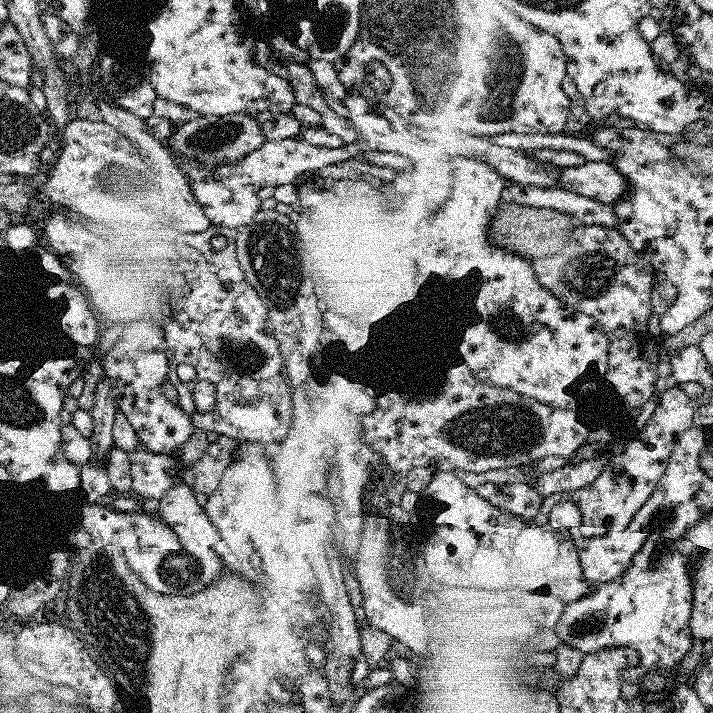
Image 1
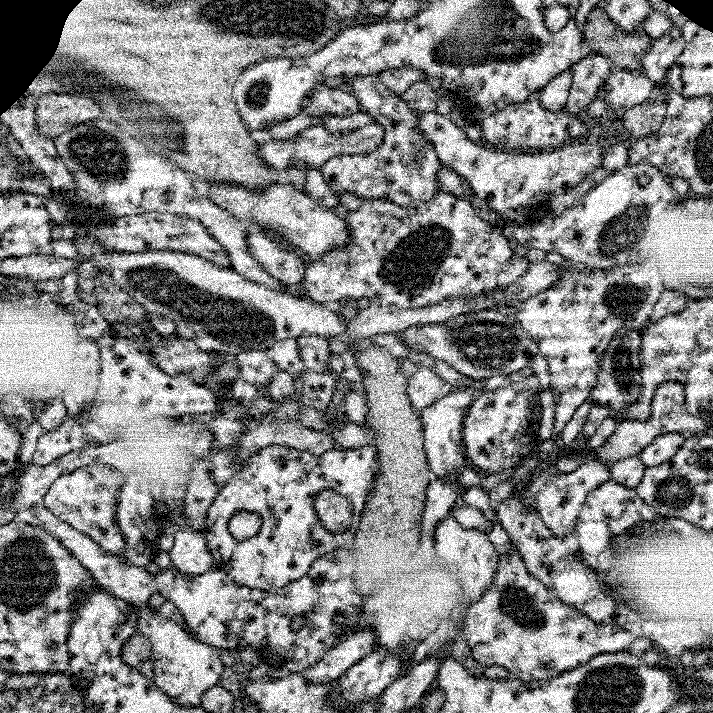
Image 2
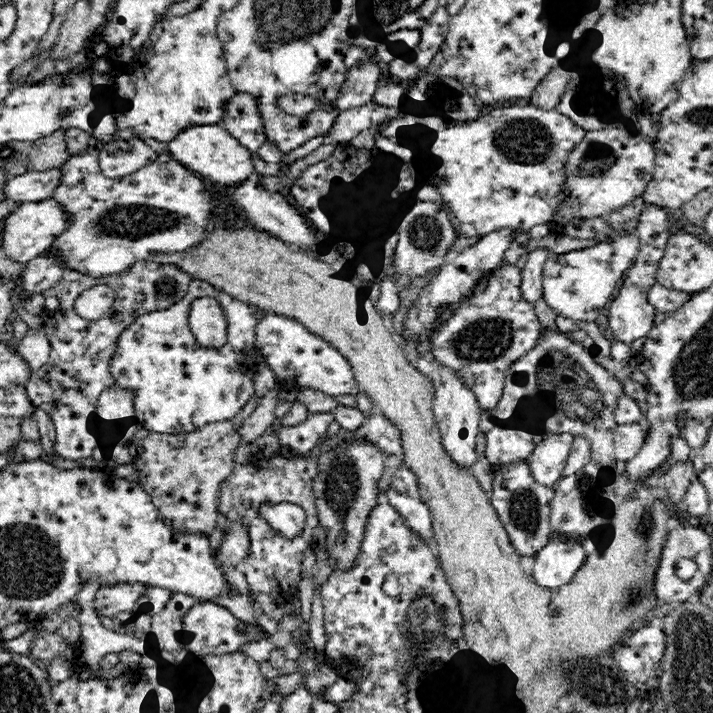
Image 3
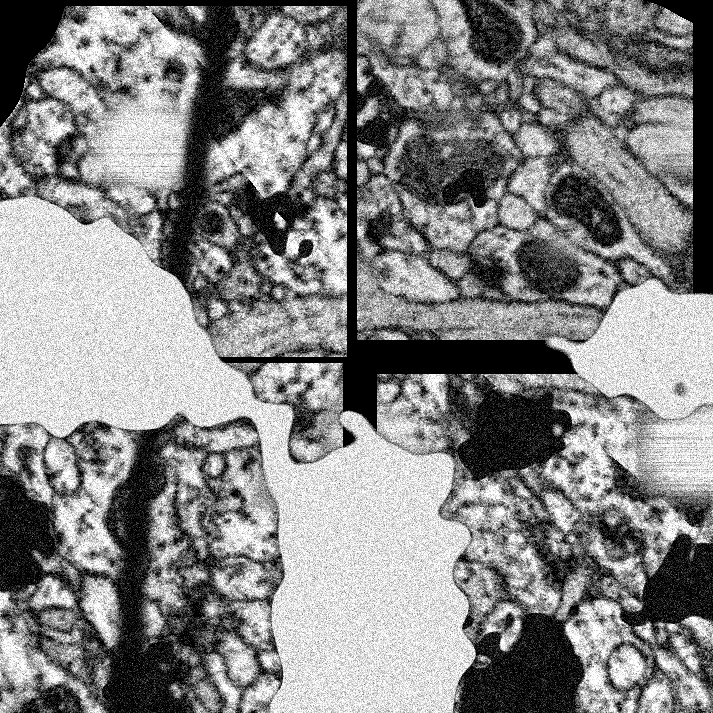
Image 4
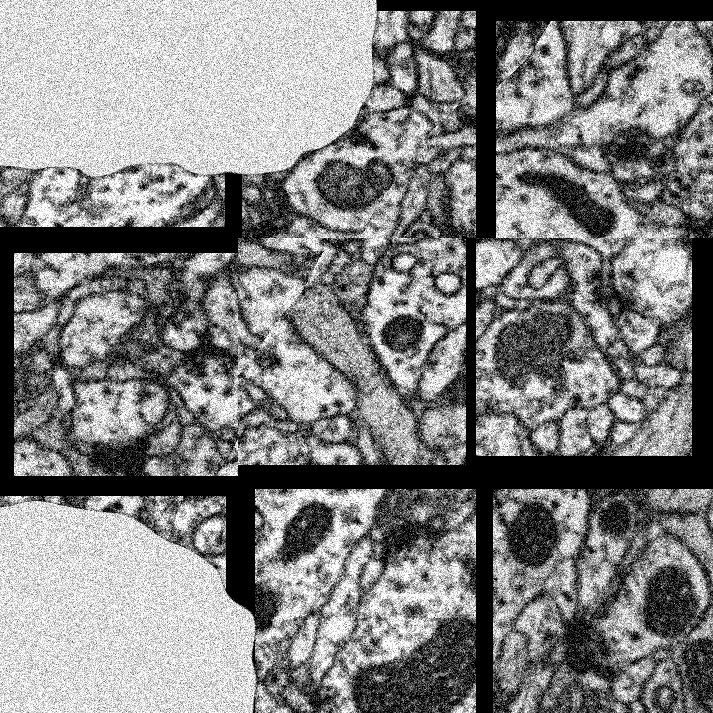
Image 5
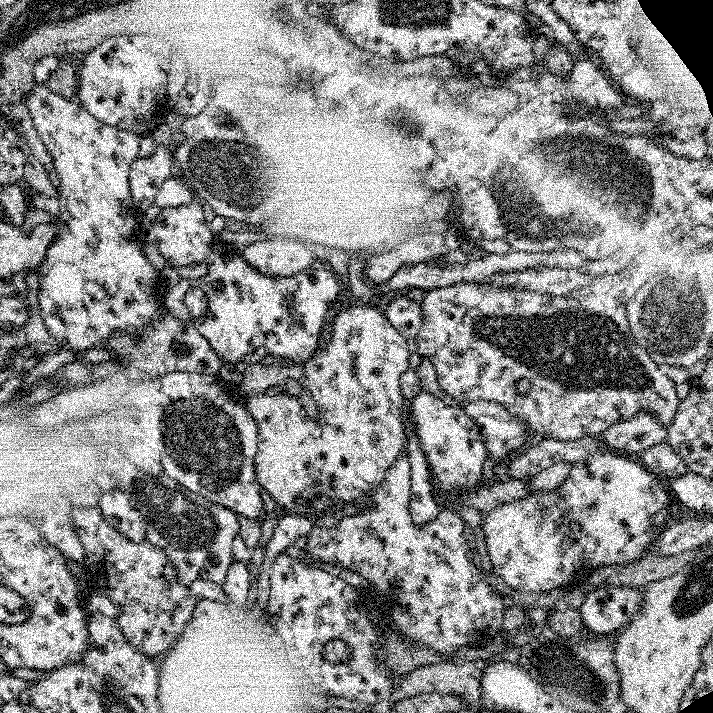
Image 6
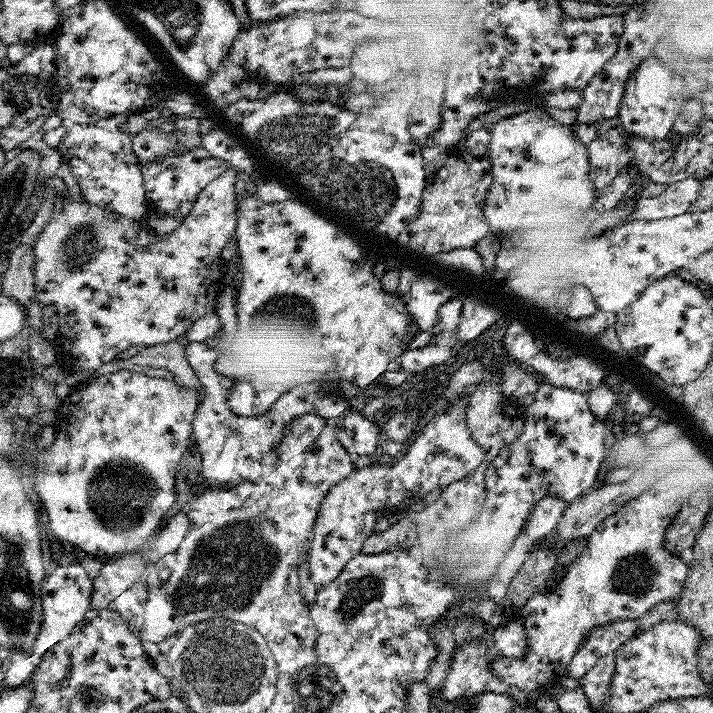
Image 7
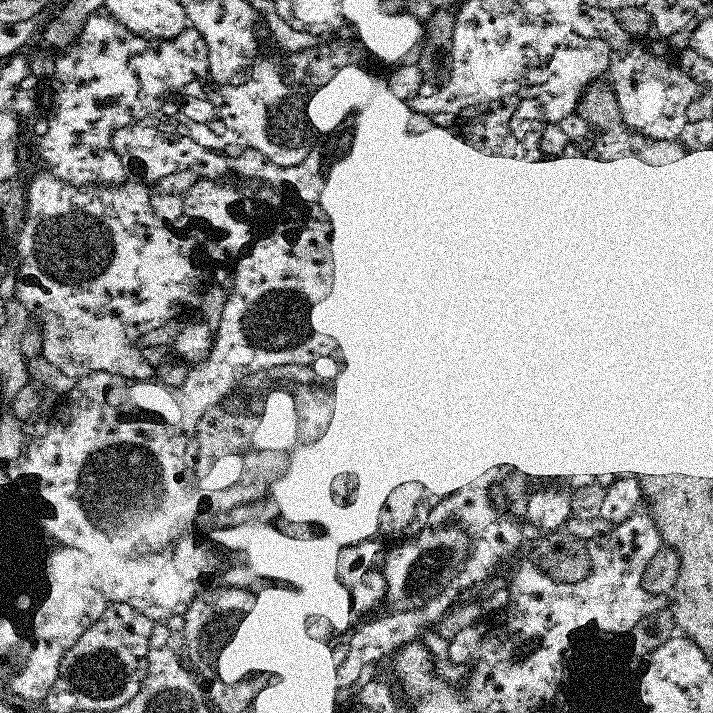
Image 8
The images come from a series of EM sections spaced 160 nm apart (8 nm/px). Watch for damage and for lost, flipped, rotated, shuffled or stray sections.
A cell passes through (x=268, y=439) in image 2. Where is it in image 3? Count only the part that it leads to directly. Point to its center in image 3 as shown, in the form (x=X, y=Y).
(x=181, y=474)

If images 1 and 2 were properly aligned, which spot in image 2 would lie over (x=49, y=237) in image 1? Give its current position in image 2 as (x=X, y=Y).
(x=596, y=148)

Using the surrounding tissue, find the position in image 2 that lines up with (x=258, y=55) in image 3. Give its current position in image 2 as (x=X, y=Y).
(x=587, y=574)

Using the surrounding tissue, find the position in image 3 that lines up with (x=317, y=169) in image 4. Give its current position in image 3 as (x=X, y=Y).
(x=528, y=247)

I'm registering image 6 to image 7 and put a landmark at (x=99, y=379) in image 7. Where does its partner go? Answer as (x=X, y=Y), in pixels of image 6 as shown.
(x=515, y=576)

